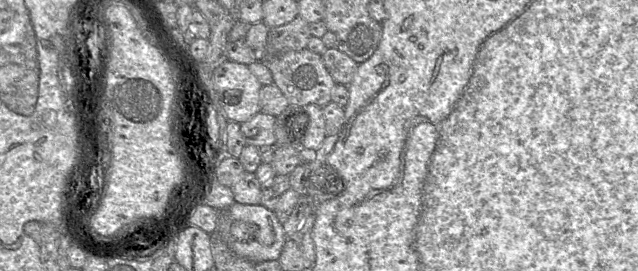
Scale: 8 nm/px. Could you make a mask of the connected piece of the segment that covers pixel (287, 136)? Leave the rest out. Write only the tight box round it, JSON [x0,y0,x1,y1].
[275,106,309,145]

